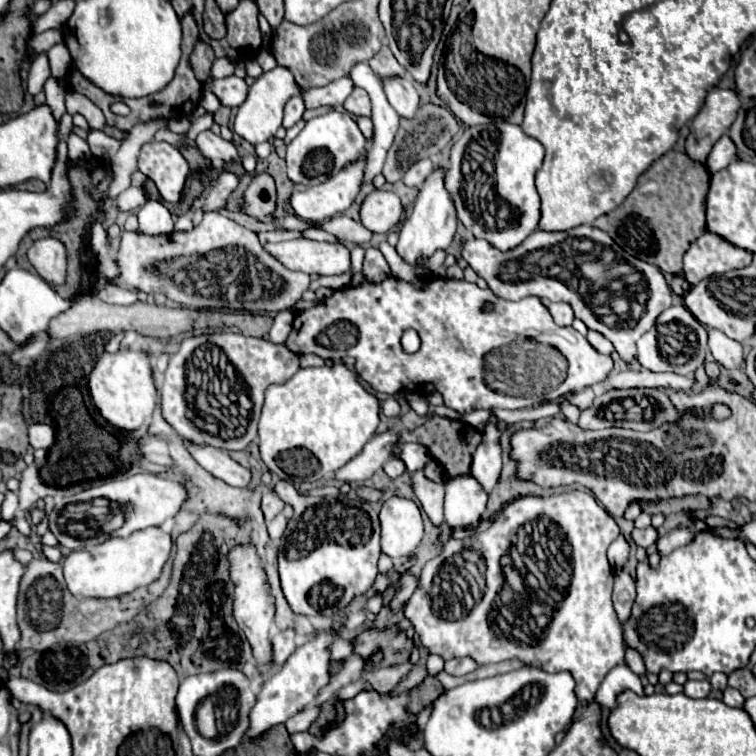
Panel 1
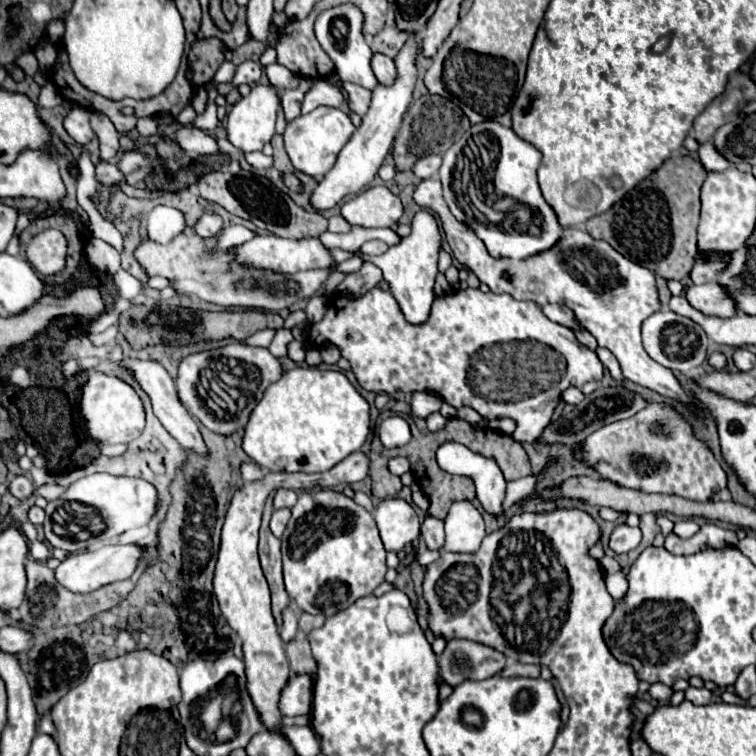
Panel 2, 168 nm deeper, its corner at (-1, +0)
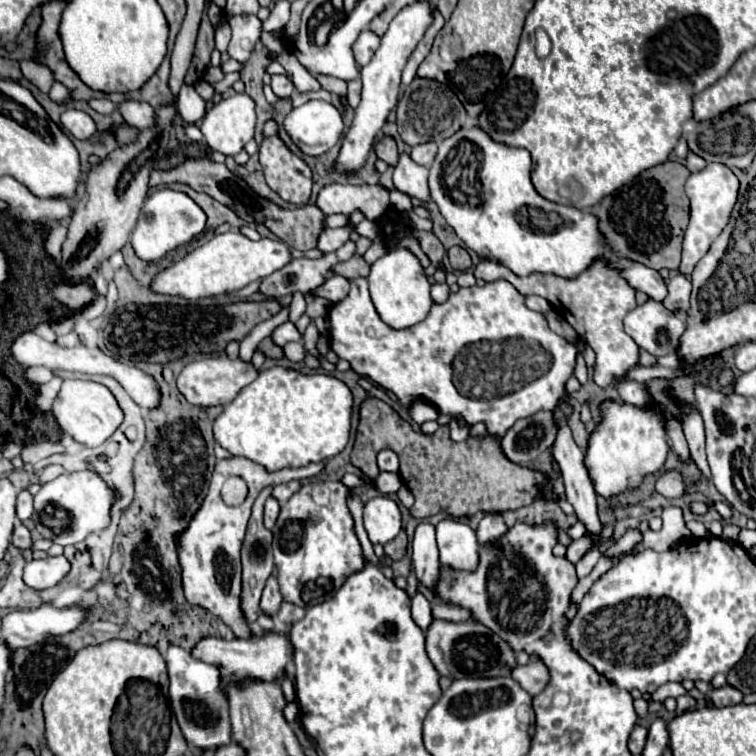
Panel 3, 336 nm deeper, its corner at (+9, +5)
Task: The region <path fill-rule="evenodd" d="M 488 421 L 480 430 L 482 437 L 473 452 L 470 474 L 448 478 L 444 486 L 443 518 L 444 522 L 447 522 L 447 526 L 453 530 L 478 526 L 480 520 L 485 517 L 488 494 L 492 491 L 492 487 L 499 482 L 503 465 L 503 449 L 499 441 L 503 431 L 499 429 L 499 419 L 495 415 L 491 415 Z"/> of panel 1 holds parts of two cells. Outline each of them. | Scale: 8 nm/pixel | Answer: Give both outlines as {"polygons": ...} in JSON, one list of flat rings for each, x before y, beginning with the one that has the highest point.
{"polygons":[[[491,415,488,421,480,430,482,437,473,452,470,474,483,485,485,492,489,494,492,487,499,482,502,471,503,449,499,441,503,431,499,429,499,419,495,415]],[[471,474,448,478,444,486,444,522,453,530,474,528,485,517,488,493]]]}

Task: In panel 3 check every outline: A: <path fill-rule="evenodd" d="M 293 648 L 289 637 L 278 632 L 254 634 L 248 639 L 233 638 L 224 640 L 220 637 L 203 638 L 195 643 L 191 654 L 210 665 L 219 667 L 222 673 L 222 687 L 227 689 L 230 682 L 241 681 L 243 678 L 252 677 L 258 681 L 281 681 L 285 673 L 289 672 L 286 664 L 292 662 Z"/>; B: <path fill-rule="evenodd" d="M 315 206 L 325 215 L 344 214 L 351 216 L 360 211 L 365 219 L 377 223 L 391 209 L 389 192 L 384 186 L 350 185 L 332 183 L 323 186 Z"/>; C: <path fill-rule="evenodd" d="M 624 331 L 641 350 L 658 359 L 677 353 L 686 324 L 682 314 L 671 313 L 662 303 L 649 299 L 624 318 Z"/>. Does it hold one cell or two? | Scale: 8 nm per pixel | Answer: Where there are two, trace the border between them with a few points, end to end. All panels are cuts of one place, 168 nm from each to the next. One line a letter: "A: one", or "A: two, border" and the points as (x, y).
A: one
B: one
C: one

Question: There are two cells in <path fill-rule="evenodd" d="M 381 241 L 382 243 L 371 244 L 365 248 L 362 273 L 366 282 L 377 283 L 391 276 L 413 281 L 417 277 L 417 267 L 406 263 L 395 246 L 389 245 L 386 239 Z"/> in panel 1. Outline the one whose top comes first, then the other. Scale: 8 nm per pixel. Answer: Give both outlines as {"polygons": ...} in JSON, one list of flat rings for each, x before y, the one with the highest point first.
{"polygons":[[[386,239,381,241,382,243,377,243,377,246,387,260,392,276,397,279,413,281,417,277,417,267,413,264,406,263,399,253,397,253,395,246,389,245]],[[371,244,366,249,362,273,366,282,377,283,391,277,392,273,383,253,377,244]]]}

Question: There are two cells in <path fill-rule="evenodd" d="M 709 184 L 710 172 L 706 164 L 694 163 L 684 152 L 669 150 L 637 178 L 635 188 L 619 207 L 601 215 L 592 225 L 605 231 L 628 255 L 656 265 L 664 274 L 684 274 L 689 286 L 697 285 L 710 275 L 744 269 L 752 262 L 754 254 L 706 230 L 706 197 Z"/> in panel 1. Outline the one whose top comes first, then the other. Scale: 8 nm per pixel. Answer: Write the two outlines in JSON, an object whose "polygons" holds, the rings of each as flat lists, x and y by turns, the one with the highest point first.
{"polygons":[[[669,150,637,178,635,188,619,207,601,215,592,225,605,231,628,255,656,265,664,274,682,274,685,251,706,230,706,197,709,184,710,172,706,164,694,163,684,152]],[[705,230,685,251,682,274,687,285,694,286,710,275,744,269,752,262,753,256,750,251]]]}

